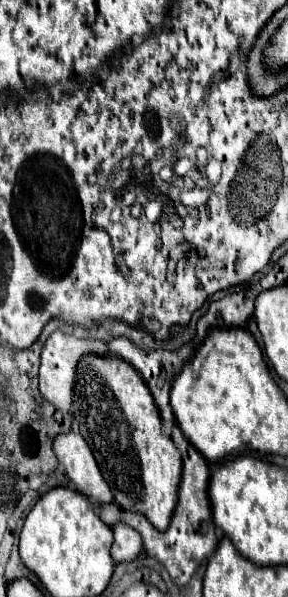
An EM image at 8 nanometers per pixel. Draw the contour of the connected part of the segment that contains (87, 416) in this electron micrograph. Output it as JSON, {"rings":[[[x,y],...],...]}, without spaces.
{"rings":[[[113,355],[81,359],[73,395],[73,417],[89,443],[115,501],[127,511],[143,513],[149,523],[165,531],[177,507],[181,481],[181,453],[163,433],[157,405],[139,373]]]}

